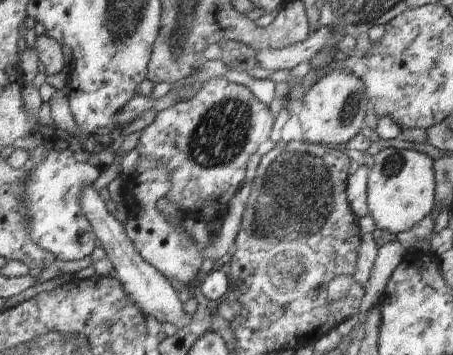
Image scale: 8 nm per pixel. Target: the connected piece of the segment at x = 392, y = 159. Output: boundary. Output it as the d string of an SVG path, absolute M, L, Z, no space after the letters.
M396 148L384 149L371 157L367 171L367 207L377 229L399 235L431 213L436 185L433 161L423 152Z

